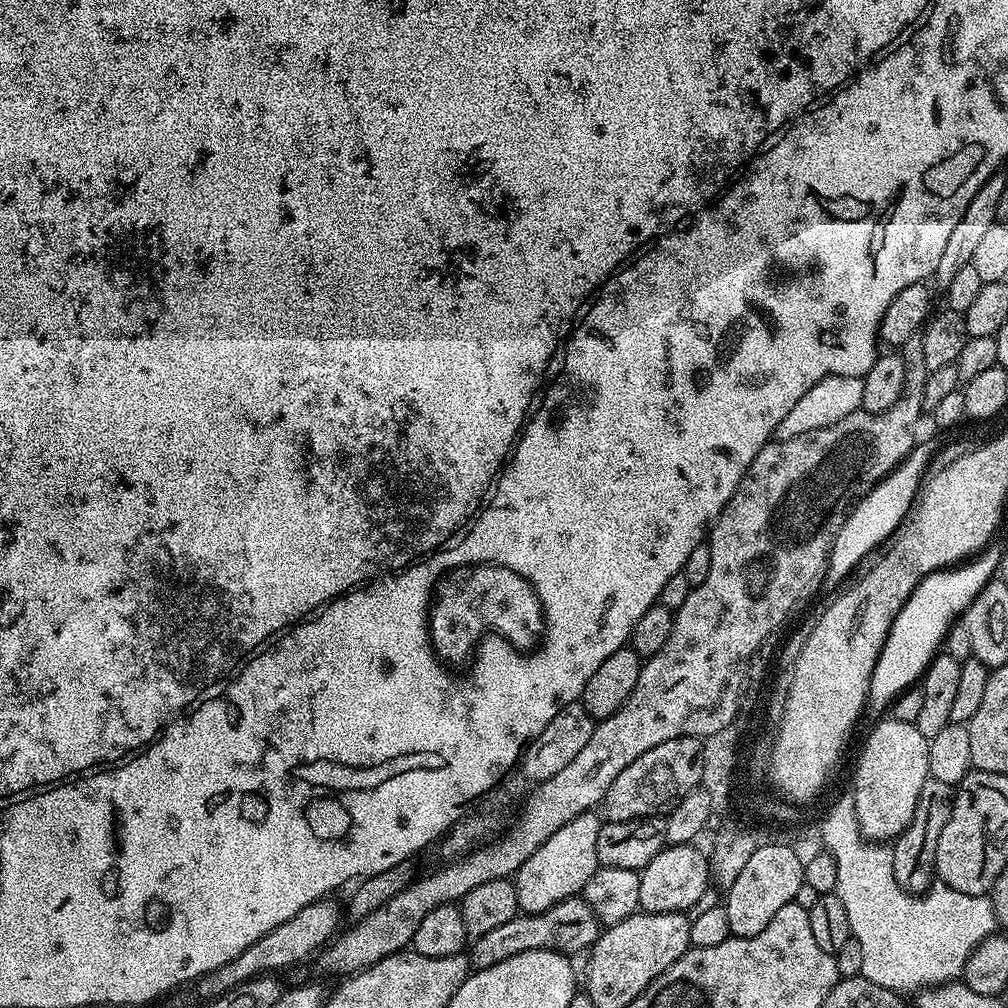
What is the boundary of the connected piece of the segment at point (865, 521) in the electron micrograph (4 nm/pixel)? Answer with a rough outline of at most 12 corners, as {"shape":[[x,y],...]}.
{"shape":[[919,441],[852,509],[822,582],[836,587],[909,515],[940,448]]}

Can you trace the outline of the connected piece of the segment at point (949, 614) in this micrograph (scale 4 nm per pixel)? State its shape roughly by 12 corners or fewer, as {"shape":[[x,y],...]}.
{"shape":[[989,543],[931,572],[876,660],[866,701],[885,711],[923,677],[949,628],[997,575]]}

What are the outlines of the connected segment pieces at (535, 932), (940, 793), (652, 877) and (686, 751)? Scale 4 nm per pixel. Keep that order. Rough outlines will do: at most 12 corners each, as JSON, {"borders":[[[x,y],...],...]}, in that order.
{"borders":[[[581,897],[518,914],[475,937],[469,963],[587,951],[600,923]],[[929,778],[891,845],[904,892],[933,883],[953,785]],[[668,844],[639,869],[641,912],[685,913],[710,888],[708,859]],[[670,738],[610,782],[603,815],[663,817],[701,787],[700,743]]]}

